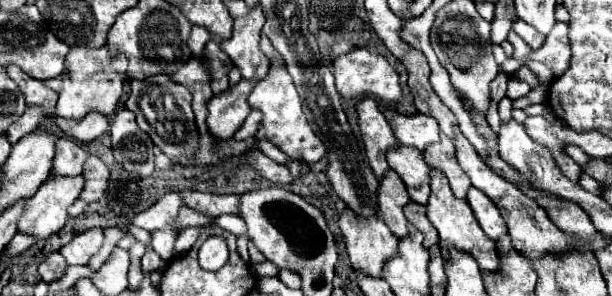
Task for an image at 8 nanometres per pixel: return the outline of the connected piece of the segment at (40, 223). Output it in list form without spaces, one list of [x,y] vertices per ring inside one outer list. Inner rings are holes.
[[[83,177],[47,179],[39,191],[25,201],[17,221],[17,231],[35,239],[47,239],[61,231],[67,221],[67,207],[83,191]]]

